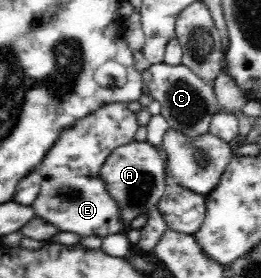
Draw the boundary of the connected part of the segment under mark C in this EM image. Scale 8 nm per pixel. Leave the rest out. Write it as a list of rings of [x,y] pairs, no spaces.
[[[153,62],[142,72],[142,78],[151,97],[161,104],[161,115],[169,123],[170,128],[182,132],[189,140],[207,134],[211,118],[218,110],[213,84],[197,77],[197,74],[183,64],[172,66],[163,62]]]

